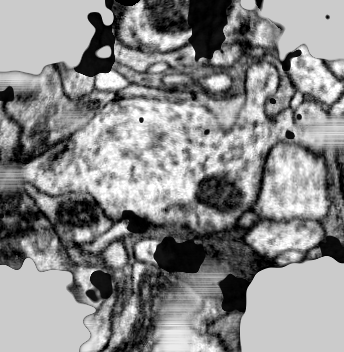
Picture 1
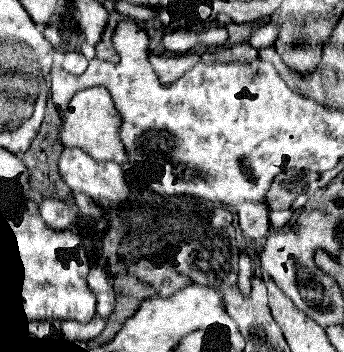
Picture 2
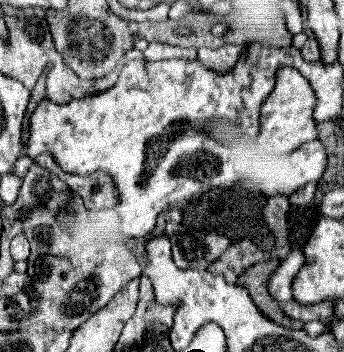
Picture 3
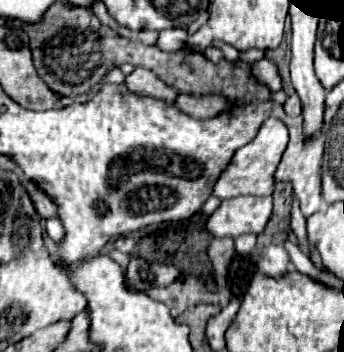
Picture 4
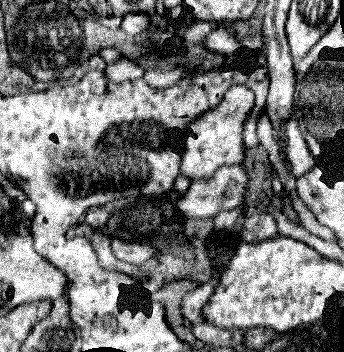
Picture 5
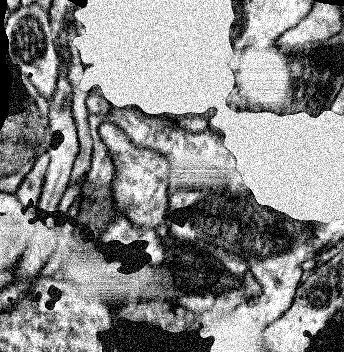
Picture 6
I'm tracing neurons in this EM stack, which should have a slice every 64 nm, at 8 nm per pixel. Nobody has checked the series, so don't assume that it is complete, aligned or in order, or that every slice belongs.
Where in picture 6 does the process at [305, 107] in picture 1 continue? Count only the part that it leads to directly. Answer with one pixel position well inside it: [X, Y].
[97, 105]

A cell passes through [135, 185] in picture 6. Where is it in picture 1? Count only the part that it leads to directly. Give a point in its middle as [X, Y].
[292, 184]

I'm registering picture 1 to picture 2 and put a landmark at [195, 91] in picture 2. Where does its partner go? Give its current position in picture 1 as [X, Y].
[193, 129]

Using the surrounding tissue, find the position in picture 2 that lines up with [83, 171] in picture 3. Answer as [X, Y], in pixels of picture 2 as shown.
[316, 173]

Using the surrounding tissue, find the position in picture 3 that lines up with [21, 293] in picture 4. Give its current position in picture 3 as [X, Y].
[81, 273]

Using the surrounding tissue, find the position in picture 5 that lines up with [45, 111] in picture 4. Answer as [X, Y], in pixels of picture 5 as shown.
[21, 96]

